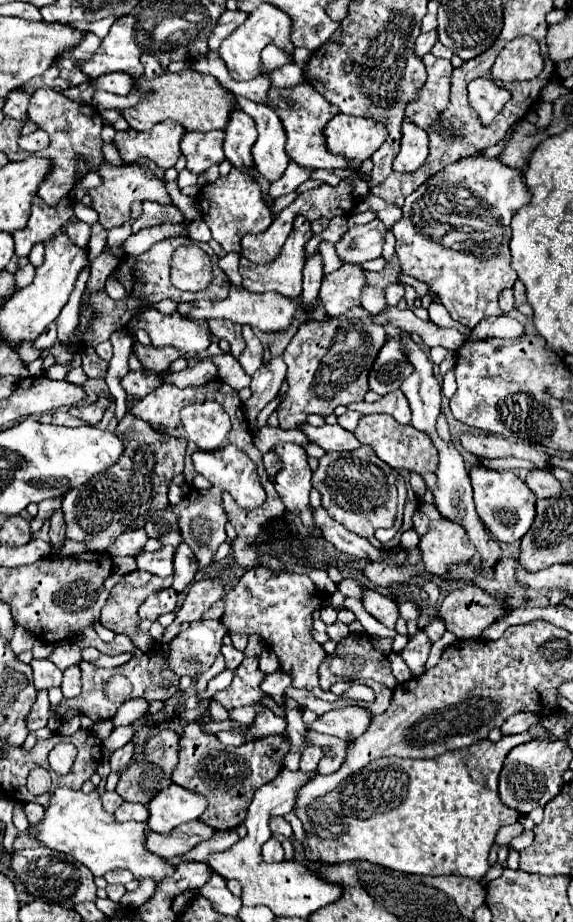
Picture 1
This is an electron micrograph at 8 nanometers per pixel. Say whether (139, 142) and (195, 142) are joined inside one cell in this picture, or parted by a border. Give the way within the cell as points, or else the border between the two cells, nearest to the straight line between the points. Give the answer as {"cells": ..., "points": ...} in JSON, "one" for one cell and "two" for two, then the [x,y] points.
{"cells":"two","points":[[182,155],[182,152],[180,151],[180,141],[181,138],[184,136],[185,132]]}

